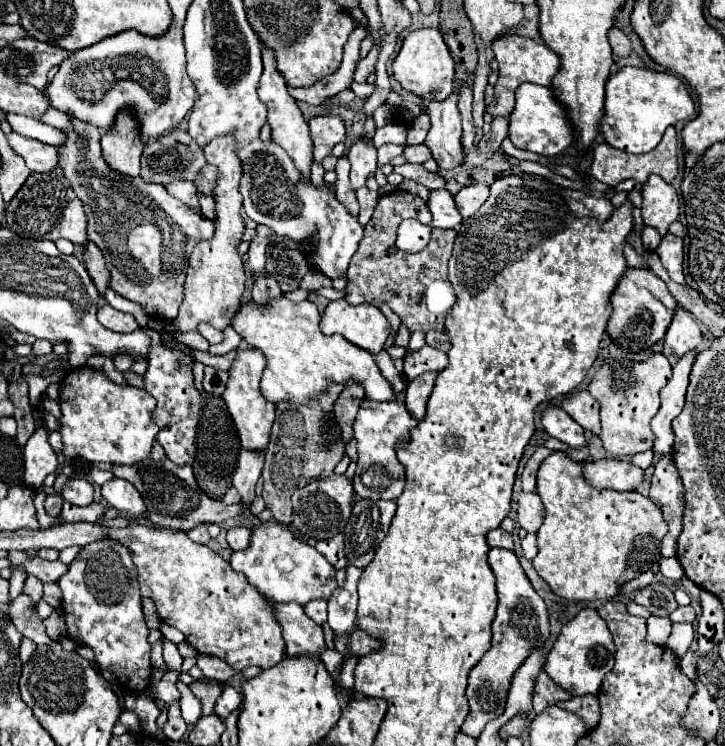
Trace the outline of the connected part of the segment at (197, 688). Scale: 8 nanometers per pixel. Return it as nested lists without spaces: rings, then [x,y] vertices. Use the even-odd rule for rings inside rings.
[[[192,682],[190,690],[202,702],[202,714],[204,716],[212,714],[214,704],[216,704],[218,696],[222,694],[222,684],[218,684],[218,682]]]

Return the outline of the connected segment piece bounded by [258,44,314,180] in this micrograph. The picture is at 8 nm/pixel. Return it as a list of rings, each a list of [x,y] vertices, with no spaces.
[[[262,44],[262,60],[264,60],[264,72],[262,72],[262,78],[258,82],[258,96],[260,96],[262,102],[266,102],[266,108],[268,108],[268,124],[272,128],[272,142],[282,146],[288,152],[288,156],[292,158],[294,166],[300,170],[300,176],[304,180],[310,180],[312,150],[314,150],[314,146],[312,146],[308,122],[304,120],[296,100],[288,94],[286,82],[284,82],[282,74],[276,68],[276,54],[266,44]]]

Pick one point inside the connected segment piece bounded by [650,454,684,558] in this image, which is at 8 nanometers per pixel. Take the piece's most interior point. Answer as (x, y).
(667, 490)

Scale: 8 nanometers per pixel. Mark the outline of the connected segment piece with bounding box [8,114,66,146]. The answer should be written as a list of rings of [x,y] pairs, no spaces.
[[[8,114],[8,122],[12,126],[12,130],[16,130],[22,136],[30,136],[36,140],[42,140],[46,144],[60,144],[66,140],[66,134],[62,134],[58,128],[52,128],[48,124],[42,124],[34,118],[22,118],[18,114]]]

